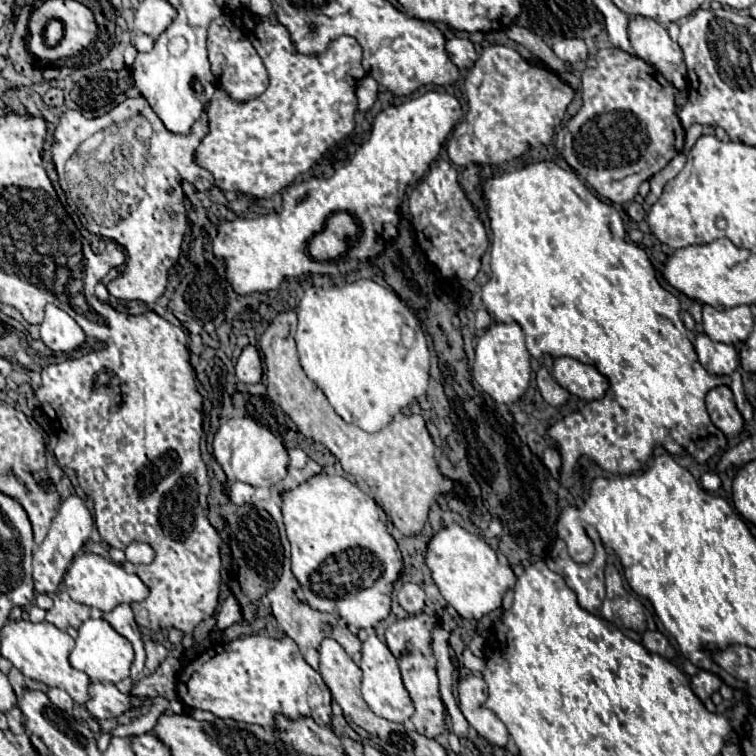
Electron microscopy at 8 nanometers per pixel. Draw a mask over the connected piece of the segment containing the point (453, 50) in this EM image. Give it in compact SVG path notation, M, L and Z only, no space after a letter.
M455 36L455 38L447 40L447 54L459 70L471 68L473 62L477 60L477 52L475 52L471 40L467 40L467 38L457 38Z

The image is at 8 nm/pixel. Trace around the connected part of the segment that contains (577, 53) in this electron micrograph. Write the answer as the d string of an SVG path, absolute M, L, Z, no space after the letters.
M565 38L565 40L559 40L553 44L553 52L563 60L563 62L569 62L569 64L575 64L575 62L585 62L587 60L587 46L583 40L579 38Z

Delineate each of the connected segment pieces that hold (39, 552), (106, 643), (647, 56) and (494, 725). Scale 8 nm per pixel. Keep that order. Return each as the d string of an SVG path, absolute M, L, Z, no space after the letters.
M73 494L61 502L59 514L53 518L53 524L49 528L49 534L45 536L43 544L35 548L33 552L33 582L35 582L35 592L39 594L55 594L59 590L59 584L63 580L65 570L69 568L71 558L83 548L85 540L89 538L93 528L93 518L85 506L85 502Z
M93 616L81 624L79 636L75 640L75 648L69 656L69 662L73 668L85 672L91 680L117 684L129 676L129 668L133 662L133 646L127 638L117 634L103 618Z
M635 16L629 20L629 40L641 60L655 66L675 88L685 88L687 68L683 62L683 52L661 24Z
M469 674L465 678L459 680L457 684L457 696L459 696L459 706L463 716L467 718L467 722L491 744L505 748L507 740L509 740L509 730L505 728L505 724L497 718L495 712L491 712L489 708L485 708L485 700L487 700L487 686L485 680L481 676Z

